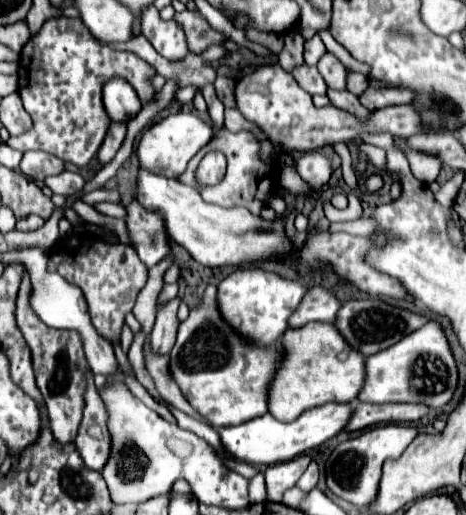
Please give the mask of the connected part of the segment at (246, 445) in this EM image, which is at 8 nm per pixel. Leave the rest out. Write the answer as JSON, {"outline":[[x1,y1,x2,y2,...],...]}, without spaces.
{"outline":[[327,403,327,405,315,407,315,409,307,409,293,423,277,421,271,413,267,413,267,415,255,417,251,421,245,421,241,425,221,427,221,429,217,429,217,433,221,437,225,451,229,451,231,457,251,463,251,465,253,463,255,465,273,465,279,461,289,461,309,449,315,449,321,443,325,443,327,439,341,433,347,427,353,411,355,411,353,403]]}

